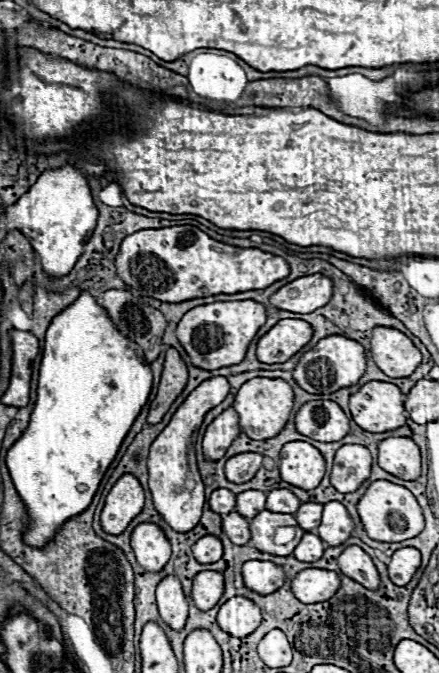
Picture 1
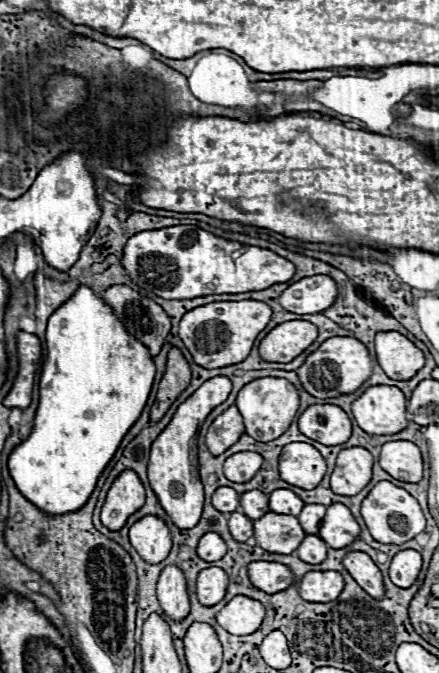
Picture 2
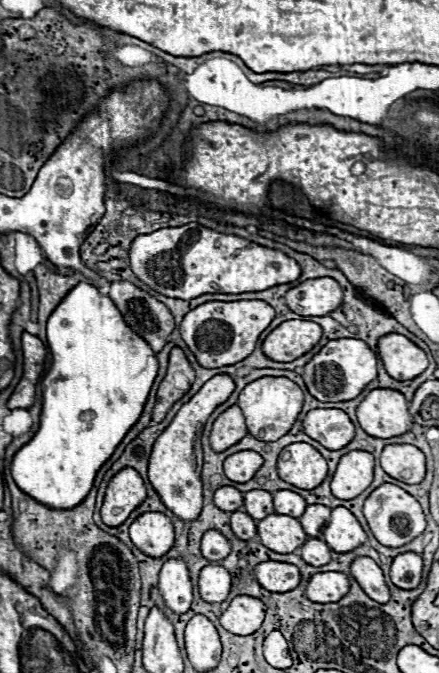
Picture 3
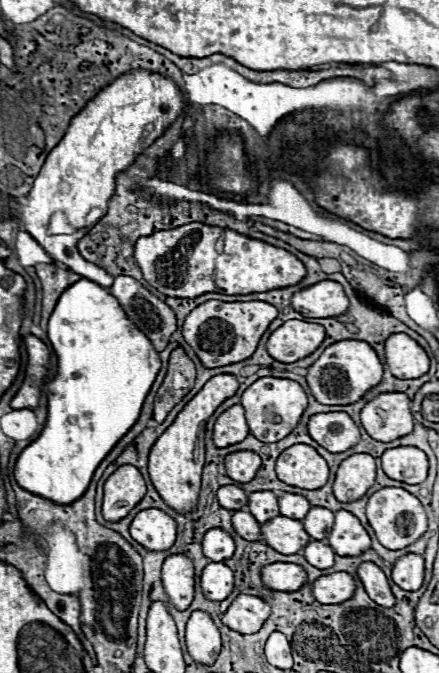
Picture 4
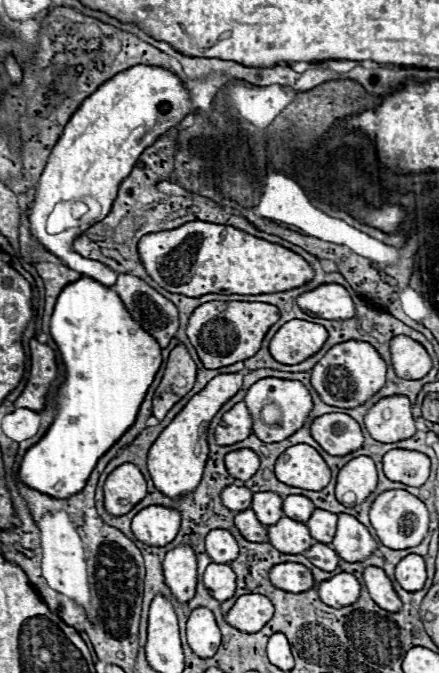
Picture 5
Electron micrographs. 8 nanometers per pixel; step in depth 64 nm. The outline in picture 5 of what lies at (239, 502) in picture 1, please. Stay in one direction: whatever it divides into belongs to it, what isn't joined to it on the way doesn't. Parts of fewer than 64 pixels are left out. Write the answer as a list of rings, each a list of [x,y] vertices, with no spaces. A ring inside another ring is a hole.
[[[256,492],[252,496],[252,506],[250,508],[256,512],[256,518],[264,526],[276,524],[284,516],[284,512],[282,512],[282,498],[276,496],[274,492]]]

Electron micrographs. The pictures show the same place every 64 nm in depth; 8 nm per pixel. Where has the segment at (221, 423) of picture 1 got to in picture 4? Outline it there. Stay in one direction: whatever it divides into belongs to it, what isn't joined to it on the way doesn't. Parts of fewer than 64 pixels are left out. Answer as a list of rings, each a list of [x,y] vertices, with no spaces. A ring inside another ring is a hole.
[[[240,404],[222,412],[214,424],[212,440],[218,448],[226,448],[230,444],[238,444],[248,436],[248,424],[244,418],[244,408]]]

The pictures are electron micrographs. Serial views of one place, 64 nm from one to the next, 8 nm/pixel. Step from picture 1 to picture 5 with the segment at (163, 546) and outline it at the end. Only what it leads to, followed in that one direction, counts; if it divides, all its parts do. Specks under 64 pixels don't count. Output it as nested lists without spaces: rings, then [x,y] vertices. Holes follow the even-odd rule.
[[[148,506],[132,518],[132,532],[144,544],[166,546],[180,530],[180,514],[164,506]]]

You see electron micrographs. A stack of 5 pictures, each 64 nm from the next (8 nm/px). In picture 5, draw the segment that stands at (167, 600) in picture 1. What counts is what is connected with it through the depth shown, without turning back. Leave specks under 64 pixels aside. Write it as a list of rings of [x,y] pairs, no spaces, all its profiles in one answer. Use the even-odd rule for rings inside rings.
[[[178,546],[166,554],[164,578],[178,602],[192,600],[196,592],[196,554],[190,546]]]

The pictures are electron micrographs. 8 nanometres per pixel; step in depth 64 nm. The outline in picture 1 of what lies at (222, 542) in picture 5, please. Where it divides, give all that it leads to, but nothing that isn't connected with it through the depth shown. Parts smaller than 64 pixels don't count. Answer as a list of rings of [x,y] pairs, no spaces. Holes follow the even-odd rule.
[[[202,536],[192,546],[192,552],[200,564],[214,564],[222,558],[222,542],[216,536]]]

